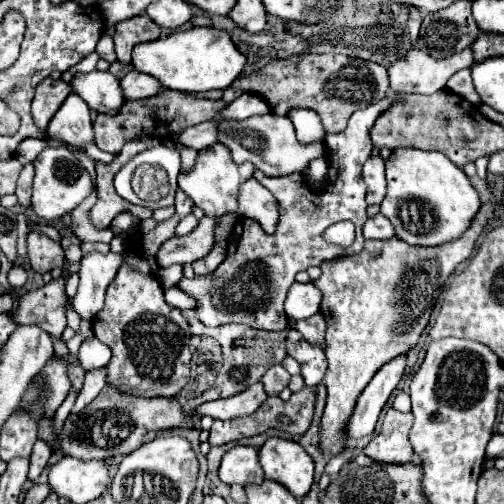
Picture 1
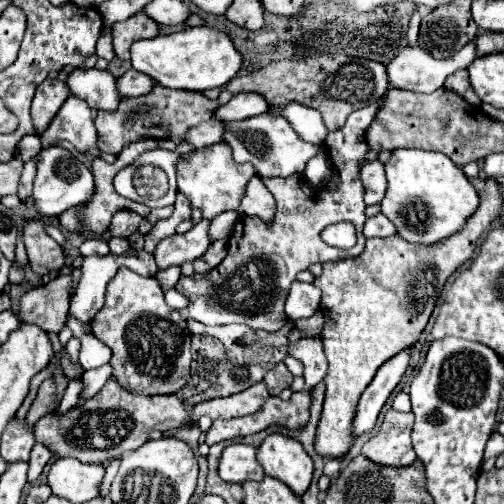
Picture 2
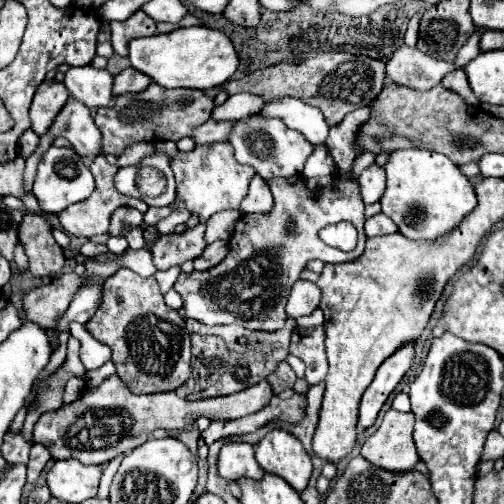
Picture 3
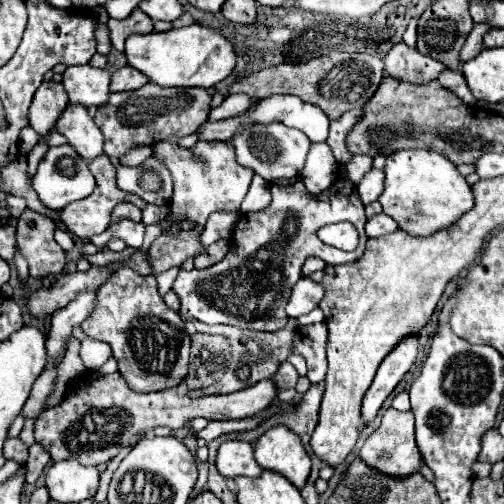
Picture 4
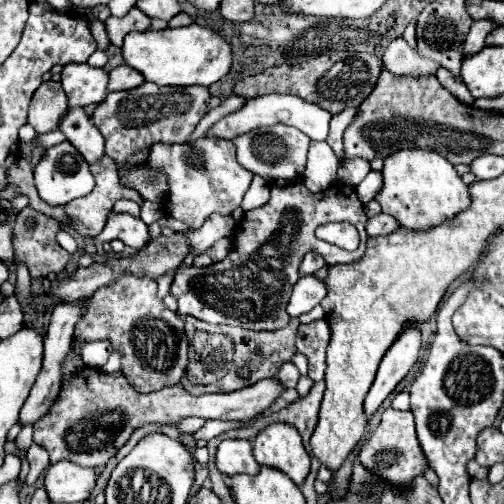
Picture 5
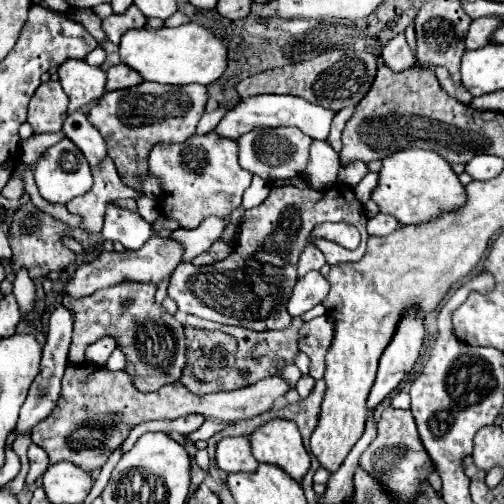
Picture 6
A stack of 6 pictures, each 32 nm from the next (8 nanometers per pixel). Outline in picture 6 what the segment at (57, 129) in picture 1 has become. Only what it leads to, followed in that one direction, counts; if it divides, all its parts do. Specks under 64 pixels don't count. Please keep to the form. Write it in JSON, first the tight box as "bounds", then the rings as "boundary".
{"bounds":[62,110,106,168],"boundary":[[[76,110],[74,114],[66,116],[62,132],[84,152],[92,168],[98,168],[100,162],[106,158],[106,142],[102,134],[88,122],[82,110]]]}

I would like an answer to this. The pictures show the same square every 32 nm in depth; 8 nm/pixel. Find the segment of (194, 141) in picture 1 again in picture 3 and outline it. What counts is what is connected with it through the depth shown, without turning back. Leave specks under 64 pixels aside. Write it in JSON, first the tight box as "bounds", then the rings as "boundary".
{"bounds":[192,120,232,144],"boundary":[[[208,120],[202,126],[198,126],[192,136],[196,140],[196,144],[212,144],[212,142],[226,142],[228,140],[228,132],[232,130],[232,120],[226,122],[216,122],[216,120]]]}

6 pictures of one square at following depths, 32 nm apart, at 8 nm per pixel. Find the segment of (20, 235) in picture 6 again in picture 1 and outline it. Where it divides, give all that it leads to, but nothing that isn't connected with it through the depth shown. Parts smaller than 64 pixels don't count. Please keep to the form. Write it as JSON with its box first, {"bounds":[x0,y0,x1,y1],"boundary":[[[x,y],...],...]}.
{"bounds":[26,226,66,274],"boundary":[[[28,226],[26,244],[28,244],[30,266],[34,272],[46,274],[46,272],[56,272],[58,266],[60,268],[64,266],[66,258],[60,242],[54,242],[52,238],[44,236],[40,230],[36,230],[36,226]]]}

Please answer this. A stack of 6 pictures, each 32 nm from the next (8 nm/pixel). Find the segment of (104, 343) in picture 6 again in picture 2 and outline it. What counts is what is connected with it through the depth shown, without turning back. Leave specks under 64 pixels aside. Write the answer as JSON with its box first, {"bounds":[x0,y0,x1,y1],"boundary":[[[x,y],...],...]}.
{"bounds":[68,318,110,370],"boundary":[[[70,318],[68,328],[82,342],[82,348],[80,348],[80,364],[84,366],[84,370],[100,368],[106,362],[110,362],[110,348],[106,344],[102,344],[100,340],[96,340],[92,334],[84,332],[84,328],[82,328],[82,324],[78,320],[72,320]]]}

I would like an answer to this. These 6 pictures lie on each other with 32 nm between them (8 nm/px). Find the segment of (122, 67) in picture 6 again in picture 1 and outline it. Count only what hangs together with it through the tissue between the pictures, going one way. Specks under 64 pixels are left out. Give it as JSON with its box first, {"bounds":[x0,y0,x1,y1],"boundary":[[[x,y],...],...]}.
{"bounds":[120,70,162,100],"boundary":[[[130,70],[130,72],[120,80],[120,86],[122,86],[124,98],[128,98],[128,100],[154,96],[154,94],[158,94],[160,88],[162,88],[158,80],[154,80],[154,78],[148,76],[148,74],[136,72],[136,70]]]}

